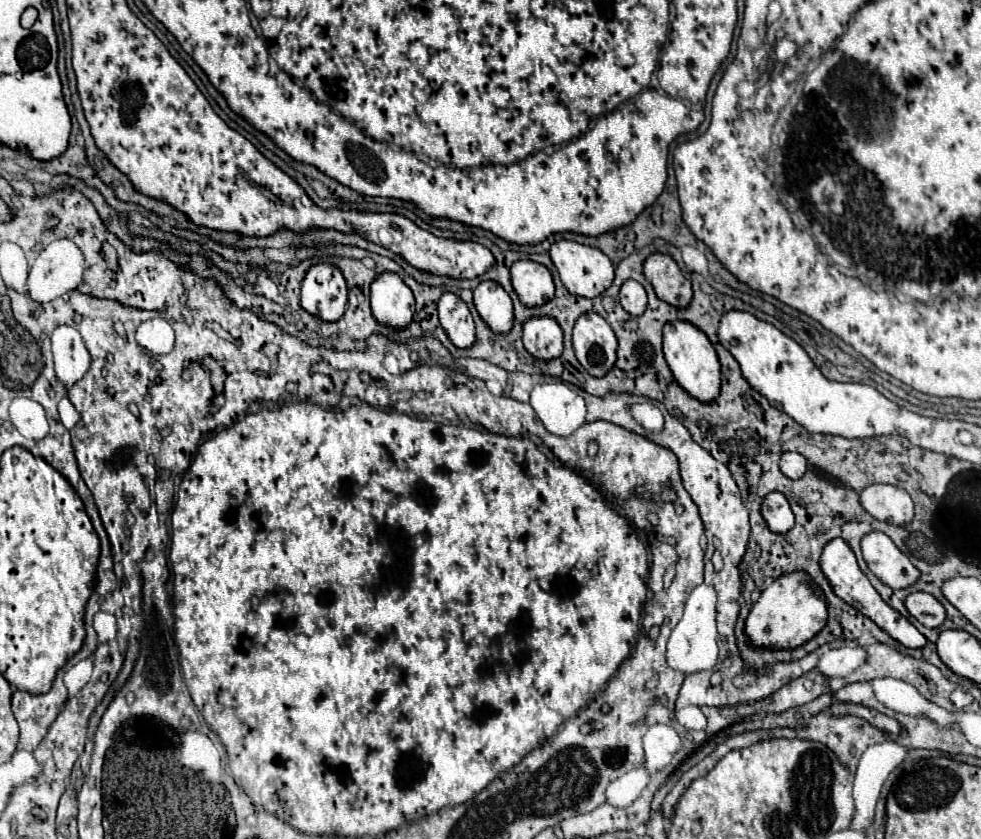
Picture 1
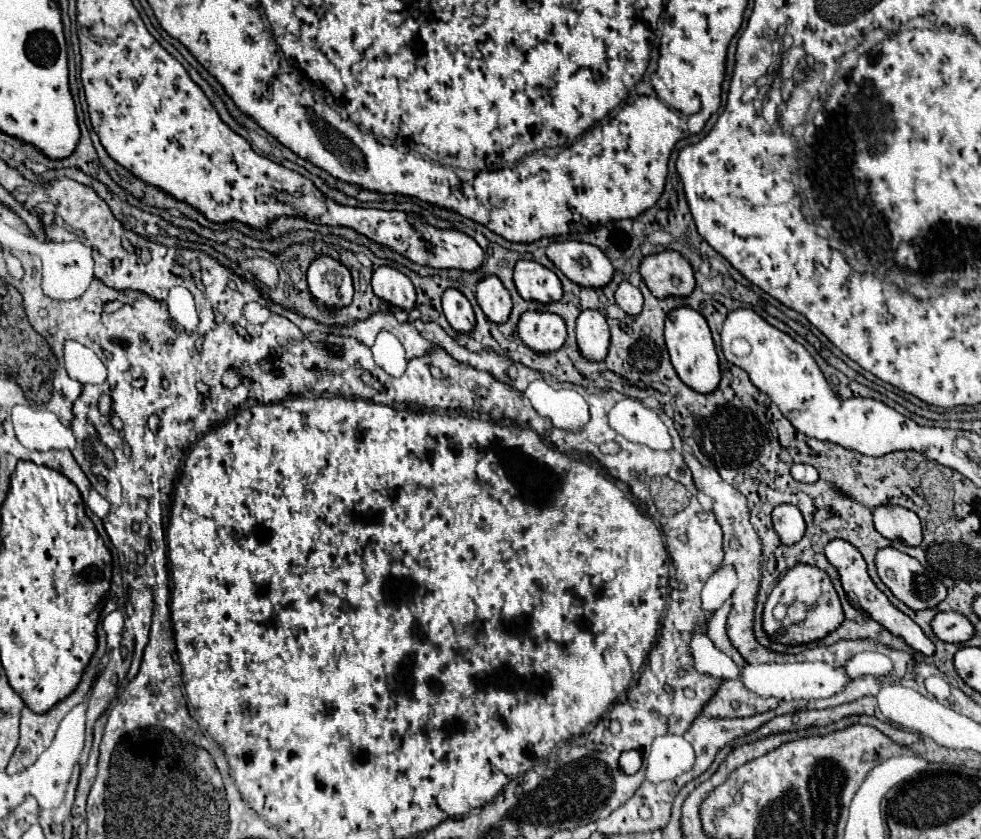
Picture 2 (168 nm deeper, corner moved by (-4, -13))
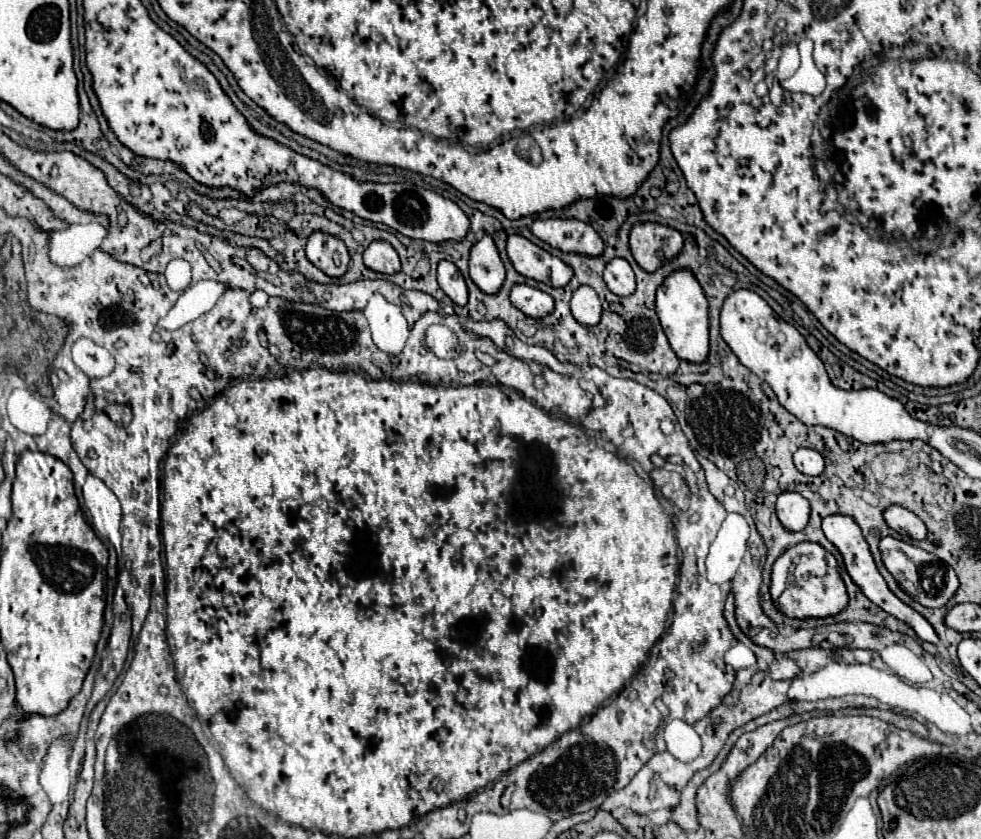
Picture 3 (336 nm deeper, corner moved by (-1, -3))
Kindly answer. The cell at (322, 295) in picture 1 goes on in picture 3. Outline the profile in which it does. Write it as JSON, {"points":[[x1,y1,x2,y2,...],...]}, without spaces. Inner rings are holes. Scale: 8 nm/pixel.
{"points":[[316,230,308,236,306,256,314,266,324,270,330,278,340,278,346,272,348,262,350,262,346,244,340,238,326,234,326,232,320,232,320,230],[334,252,340,254,340,264,334,264,334,260,332,260]]}

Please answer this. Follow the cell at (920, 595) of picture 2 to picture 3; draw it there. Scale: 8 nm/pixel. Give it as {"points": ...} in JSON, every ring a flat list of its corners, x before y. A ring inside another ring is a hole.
{"points":[[886,536,886,538,880,540,880,552,882,552,882,560,884,560,886,568,896,578,900,588,910,598,920,602,922,606,940,608,958,592,960,580,958,580,954,568,950,564,942,562,938,556,934,556,934,554,930,554,930,552,918,548,918,546,906,544,906,542,898,540,898,538,892,538,892,536]]}

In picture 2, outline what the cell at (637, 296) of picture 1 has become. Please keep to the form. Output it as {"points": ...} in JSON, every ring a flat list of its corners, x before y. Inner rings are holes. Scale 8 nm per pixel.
{"points":[[627,280,619,284,619,288,615,292,615,302,629,316,639,316,643,312,643,294,637,286,629,284]]}

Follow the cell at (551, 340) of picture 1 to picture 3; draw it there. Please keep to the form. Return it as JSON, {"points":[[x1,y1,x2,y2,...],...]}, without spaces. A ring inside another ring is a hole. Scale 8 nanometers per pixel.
{"points":[[514,284,510,300,518,310,522,310,530,318,544,318,554,310,554,300,550,298,550,294,528,284]]}

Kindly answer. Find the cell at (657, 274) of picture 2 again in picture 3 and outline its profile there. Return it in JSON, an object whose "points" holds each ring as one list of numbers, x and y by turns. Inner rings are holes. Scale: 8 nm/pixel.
{"points":[[640,222,630,230,630,252,646,270,658,270,666,260,682,250,682,234,666,224]]}

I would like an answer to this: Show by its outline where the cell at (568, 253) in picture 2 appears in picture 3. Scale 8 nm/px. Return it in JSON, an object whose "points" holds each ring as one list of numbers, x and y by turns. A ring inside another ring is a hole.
{"points":[[536,218,530,226,532,234,562,252,578,252,586,256,600,256,604,242,598,232,576,218]]}

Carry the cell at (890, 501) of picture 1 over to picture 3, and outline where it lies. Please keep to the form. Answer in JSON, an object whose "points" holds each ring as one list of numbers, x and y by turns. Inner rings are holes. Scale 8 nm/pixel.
{"points":[[890,506,884,514,888,526,900,534,908,534,914,540,924,540,928,530,924,526,924,522,910,510,902,508,902,506]]}

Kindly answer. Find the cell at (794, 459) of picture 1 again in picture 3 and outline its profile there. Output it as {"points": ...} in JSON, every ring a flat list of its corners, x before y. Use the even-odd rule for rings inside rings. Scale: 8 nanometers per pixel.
{"points":[[798,448,794,452,794,464,802,474,820,476,824,472,824,456,812,448]]}

